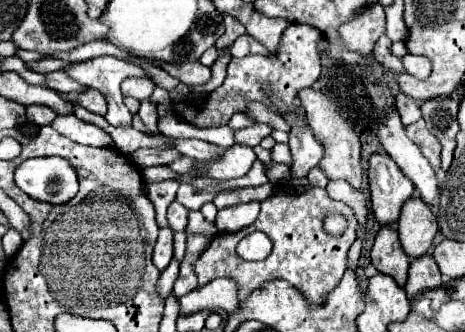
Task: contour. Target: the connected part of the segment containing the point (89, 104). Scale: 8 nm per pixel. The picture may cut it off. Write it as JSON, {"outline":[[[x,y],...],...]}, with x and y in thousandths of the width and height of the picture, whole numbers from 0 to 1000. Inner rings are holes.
{"outline":[[[189,271],[185,283],[129,283],[142,307],[159,301],[159,307],[172,307],[185,331],[202,337],[202,343],[215,343],[224,349],[224,331],[228,331],[228,307],[224,307],[224,289],[211,277],[211,271]]]}

